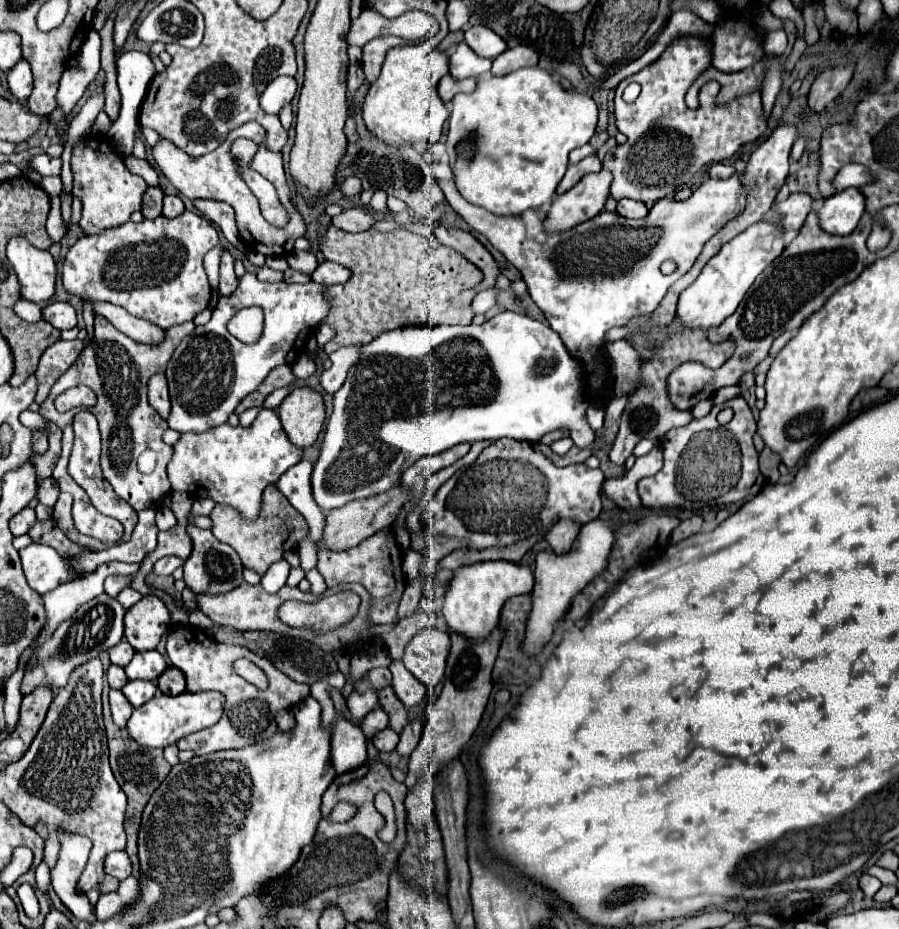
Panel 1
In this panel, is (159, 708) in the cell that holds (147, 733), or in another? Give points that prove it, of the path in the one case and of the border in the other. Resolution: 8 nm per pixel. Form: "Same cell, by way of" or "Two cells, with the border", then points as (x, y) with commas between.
Same cell, by way of (152, 721)

